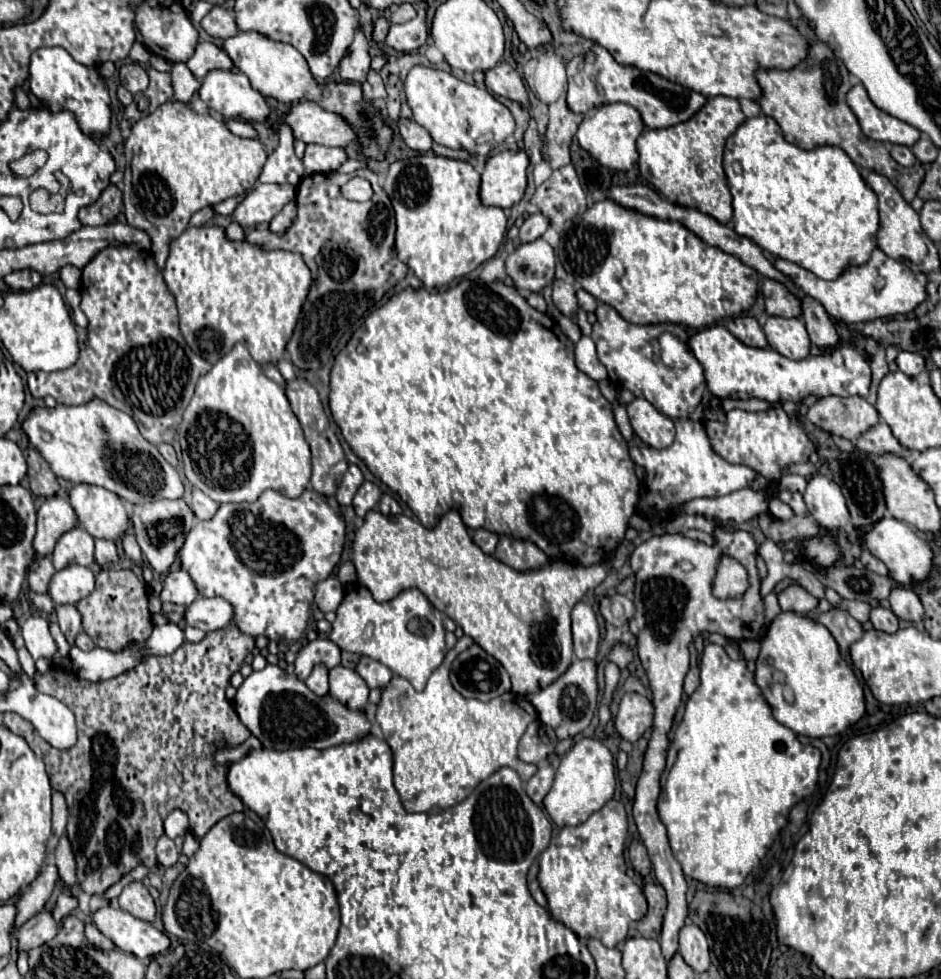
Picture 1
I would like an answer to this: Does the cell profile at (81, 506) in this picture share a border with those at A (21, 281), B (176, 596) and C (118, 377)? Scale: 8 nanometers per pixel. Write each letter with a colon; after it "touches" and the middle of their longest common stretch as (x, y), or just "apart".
A: apart
B: apart
C: apart

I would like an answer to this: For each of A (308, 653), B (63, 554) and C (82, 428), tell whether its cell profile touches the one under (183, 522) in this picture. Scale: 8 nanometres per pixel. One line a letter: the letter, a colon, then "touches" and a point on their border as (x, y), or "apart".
A: apart
B: apart
C: touches (159, 498)

